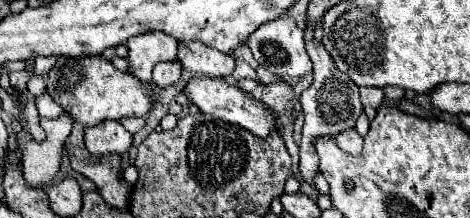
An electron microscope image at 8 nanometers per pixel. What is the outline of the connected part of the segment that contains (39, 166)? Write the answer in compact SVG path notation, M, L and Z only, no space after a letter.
M68 112L58 118L40 116L40 126L46 132L46 140L42 144L18 142L18 146L22 152L22 172L26 184L36 190L46 190L54 184L56 174L60 172L64 142L74 126L74 118Z

